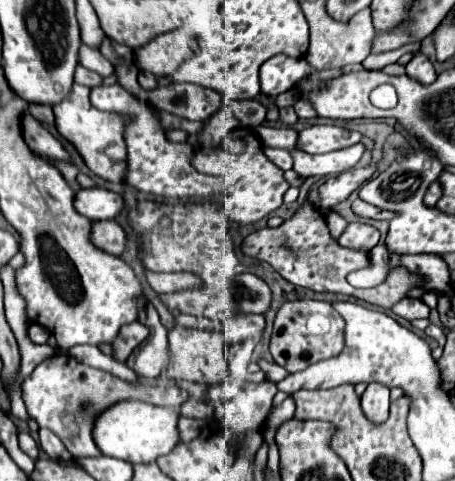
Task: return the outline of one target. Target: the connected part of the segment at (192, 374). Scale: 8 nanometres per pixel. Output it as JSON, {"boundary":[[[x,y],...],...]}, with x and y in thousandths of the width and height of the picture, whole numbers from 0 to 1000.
{"boundary":[[[385,678],[371,686],[371,723],[376,723],[376,753],[358,778],[363,786],[424,790],[424,794],[442,794],[442,798],[490,794],[495,773],[499,773],[499,748],[495,748],[495,711],[490,711],[486,690]]]}

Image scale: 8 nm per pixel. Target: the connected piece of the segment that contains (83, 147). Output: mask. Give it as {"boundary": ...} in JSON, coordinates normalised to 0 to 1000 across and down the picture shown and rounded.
{"boundary":[[[160,175],[152,200],[143,200],[130,216],[116,220],[121,262],[138,287],[147,287],[182,324],[187,341],[222,370],[244,378],[270,374],[270,333],[279,328],[275,287],[270,274],[288,254],[288,241],[257,237],[257,233],[226,233],[200,220],[196,212],[196,183],[182,175]]]}

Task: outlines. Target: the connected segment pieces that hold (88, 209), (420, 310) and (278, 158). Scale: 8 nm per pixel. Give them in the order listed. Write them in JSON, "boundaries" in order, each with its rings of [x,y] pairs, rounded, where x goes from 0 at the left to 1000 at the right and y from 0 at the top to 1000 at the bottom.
{"boundaries":[[[[178,391],[165,403],[165,432],[204,462],[253,457],[275,428],[270,407],[231,391]]],[[[890,620],[881,628],[873,628],[864,640],[859,640],[873,657],[890,661],[890,665],[916,665],[916,661],[943,661],[943,649],[947,640],[921,624],[921,620]]],[[[578,304],[578,316],[604,343],[613,345],[622,356],[642,351],[644,333],[635,316],[591,304]]]]}

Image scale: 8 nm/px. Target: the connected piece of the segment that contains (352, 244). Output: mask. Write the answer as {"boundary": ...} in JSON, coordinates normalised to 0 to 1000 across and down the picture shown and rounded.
{"boundary":[[[767,462],[758,482],[745,491],[745,507],[763,516],[802,516],[807,524],[833,503],[833,478],[811,466]]]}

